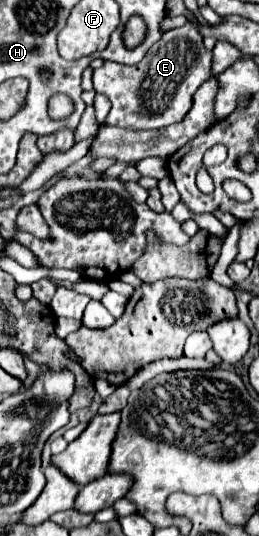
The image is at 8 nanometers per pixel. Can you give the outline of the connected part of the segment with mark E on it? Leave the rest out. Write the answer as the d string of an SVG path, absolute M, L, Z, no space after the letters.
M186 23L184 27L166 31L162 41L158 41L138 65L128 67L106 61L102 69L94 70L94 91L106 95L112 101L106 125L124 129L162 129L182 121L192 107L196 89L214 77L212 51L204 47L202 39L204 37L198 33L198 27Z

